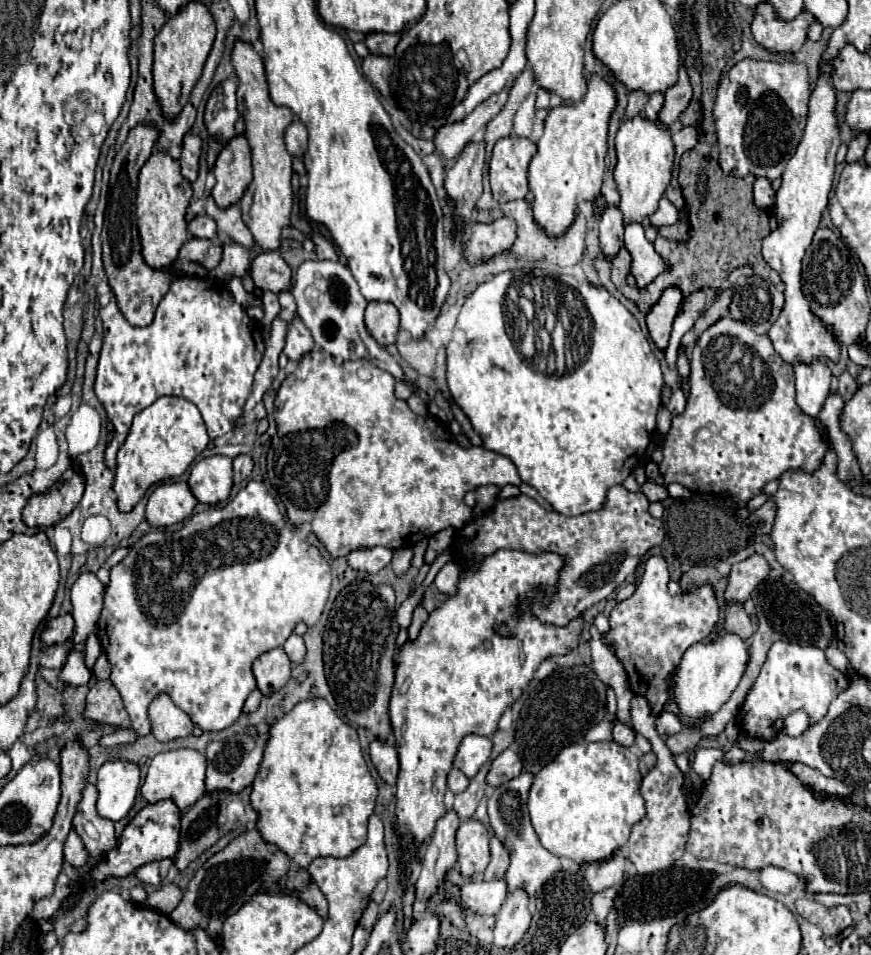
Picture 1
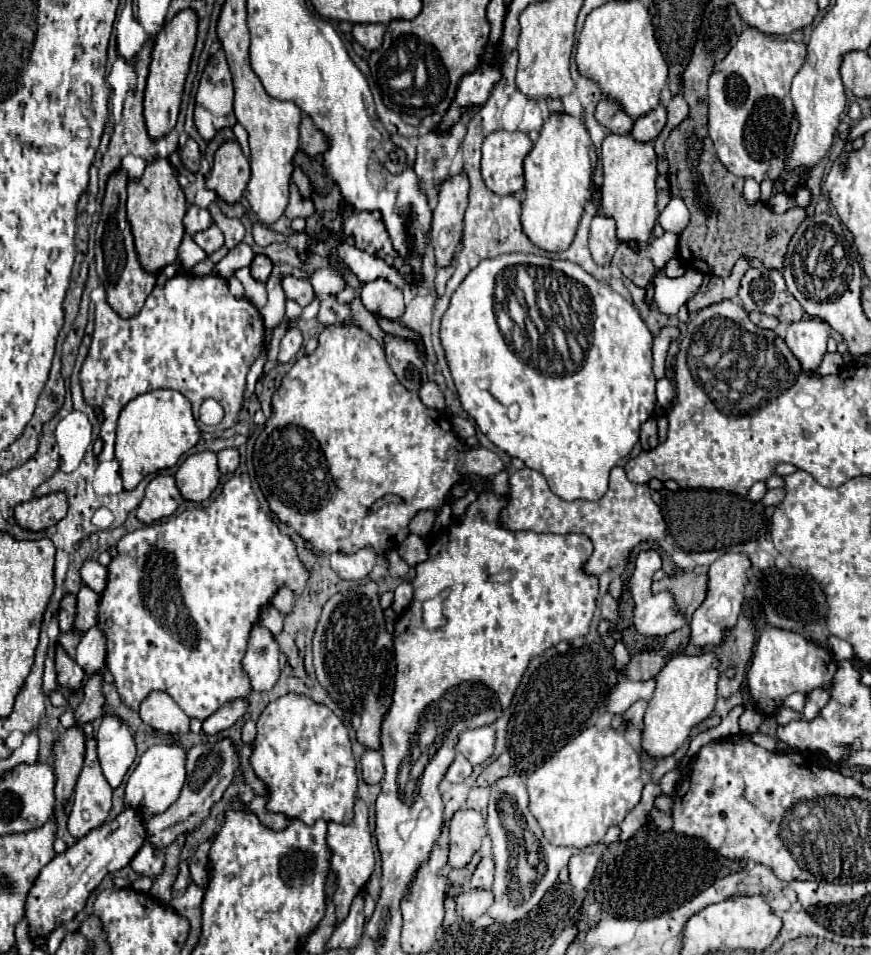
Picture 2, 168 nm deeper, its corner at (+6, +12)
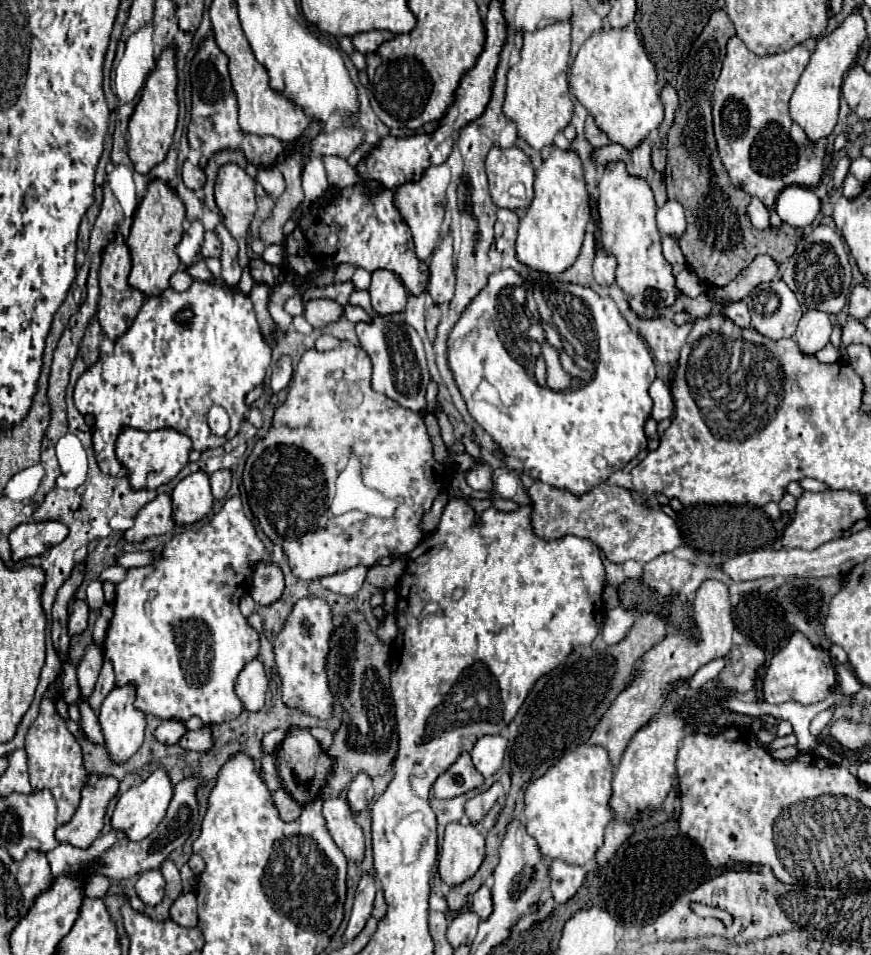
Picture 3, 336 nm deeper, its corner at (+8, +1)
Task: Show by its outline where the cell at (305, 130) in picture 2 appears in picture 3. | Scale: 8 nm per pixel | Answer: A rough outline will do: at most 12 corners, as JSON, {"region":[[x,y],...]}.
{"region":[[332,114],[311,142],[315,155],[347,159],[363,133]]}

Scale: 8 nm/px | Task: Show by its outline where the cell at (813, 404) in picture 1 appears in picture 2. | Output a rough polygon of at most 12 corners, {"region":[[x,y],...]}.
{"region":[[807,318],[791,324],[785,344],[805,372],[827,352],[831,328]]}

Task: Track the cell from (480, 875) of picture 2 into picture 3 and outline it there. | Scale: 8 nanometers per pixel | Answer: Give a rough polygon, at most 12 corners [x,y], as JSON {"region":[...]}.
{"region":[[487,885],[473,895],[471,911],[481,921],[491,915],[493,901]]}

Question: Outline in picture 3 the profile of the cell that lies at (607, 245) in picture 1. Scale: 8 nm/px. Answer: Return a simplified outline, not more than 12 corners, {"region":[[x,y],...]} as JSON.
{"region":[[597,251],[593,275],[601,287],[615,283],[613,255]]}

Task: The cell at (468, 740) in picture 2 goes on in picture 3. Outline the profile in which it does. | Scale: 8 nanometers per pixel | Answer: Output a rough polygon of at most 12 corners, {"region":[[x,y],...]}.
{"region":[[481,737],[473,751],[473,765],[491,777],[503,765],[507,739]]}

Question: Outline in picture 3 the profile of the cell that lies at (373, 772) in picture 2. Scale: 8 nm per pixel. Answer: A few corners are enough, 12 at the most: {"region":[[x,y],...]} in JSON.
{"region":[[359,773],[347,789],[347,803],[361,813],[373,799],[373,781]]}

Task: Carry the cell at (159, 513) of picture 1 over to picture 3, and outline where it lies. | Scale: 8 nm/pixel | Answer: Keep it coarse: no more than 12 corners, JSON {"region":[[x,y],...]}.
{"region":[[159,495],[125,531],[129,543],[165,535],[175,527],[171,497]]}

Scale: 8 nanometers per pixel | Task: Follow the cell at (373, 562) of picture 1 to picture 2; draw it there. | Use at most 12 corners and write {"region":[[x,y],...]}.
{"region":[[377,552],[331,554],[331,568],[343,580],[359,580],[373,570]]}

